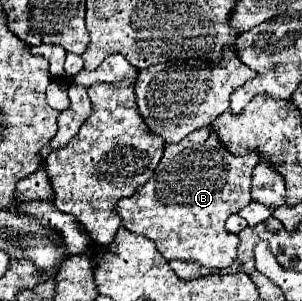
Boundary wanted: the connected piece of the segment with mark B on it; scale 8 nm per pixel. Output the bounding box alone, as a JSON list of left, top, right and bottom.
[114,126,258,270]

